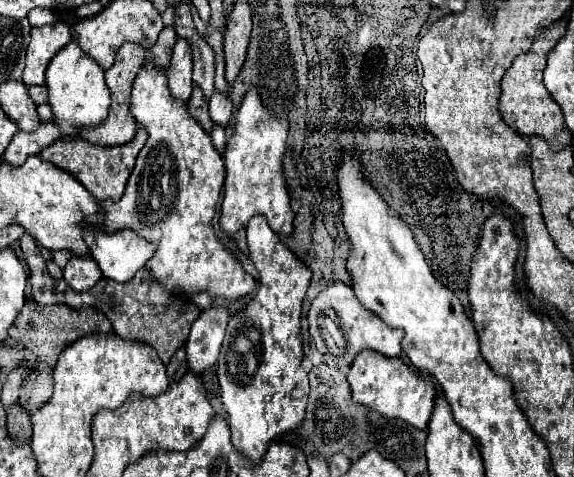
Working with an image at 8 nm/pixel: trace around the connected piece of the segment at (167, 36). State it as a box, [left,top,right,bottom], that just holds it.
[152,26,176,70]

